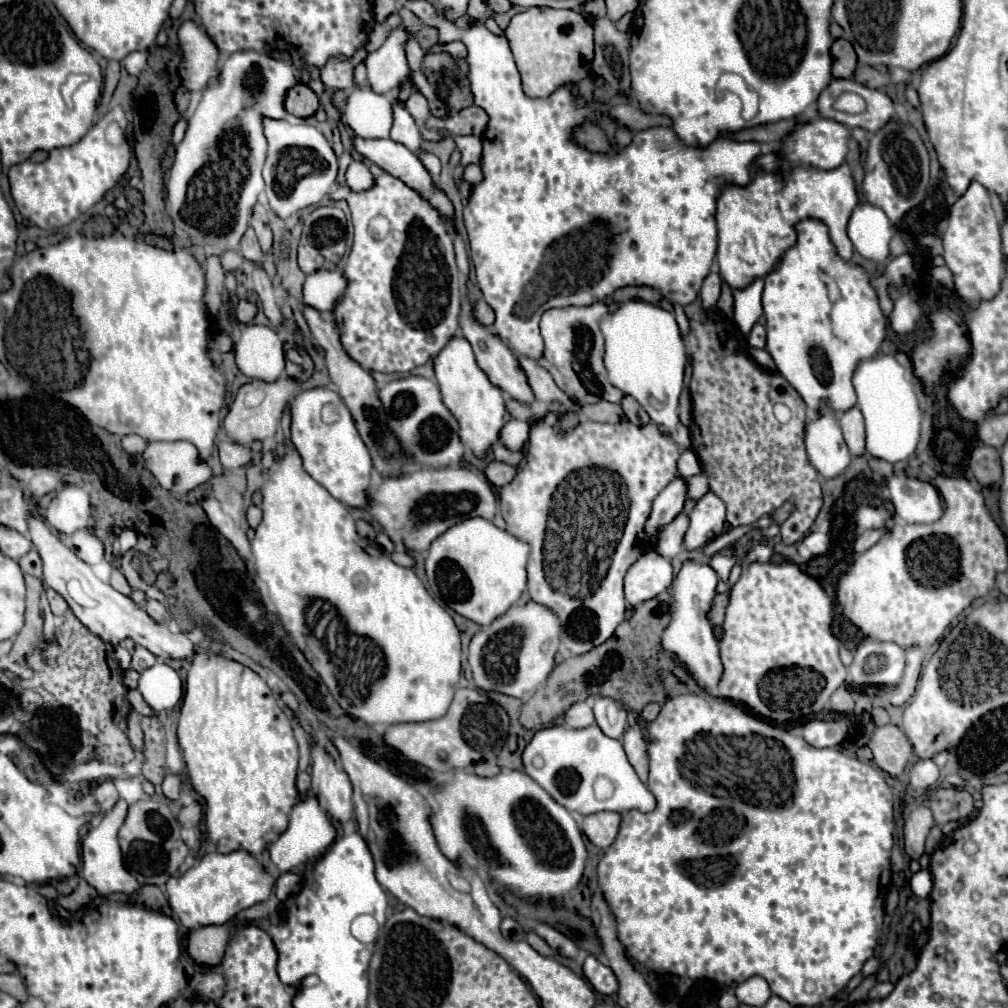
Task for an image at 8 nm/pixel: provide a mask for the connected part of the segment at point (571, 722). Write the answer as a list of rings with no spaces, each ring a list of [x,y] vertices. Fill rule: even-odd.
[[[577,702],[565,712],[565,722],[571,728],[587,728],[595,724],[595,716],[593,716],[593,710],[585,702]]]

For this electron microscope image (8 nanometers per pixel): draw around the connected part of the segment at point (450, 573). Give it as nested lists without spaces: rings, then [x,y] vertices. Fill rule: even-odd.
[[[471,518],[463,520],[463,524],[455,524],[455,528],[449,528],[439,540],[435,540],[429,548],[425,570],[427,580],[433,590],[433,594],[451,610],[465,616],[467,620],[489,626],[495,618],[503,616],[525,592],[527,586],[527,558],[529,558],[529,544],[521,538],[509,534],[507,530],[497,528],[493,522],[483,518]]]

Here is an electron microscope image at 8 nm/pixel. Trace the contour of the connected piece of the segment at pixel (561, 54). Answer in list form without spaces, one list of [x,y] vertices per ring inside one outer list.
[[[529,8],[509,22],[505,36],[511,44],[515,64],[521,72],[523,92],[531,98],[545,98],[563,84],[573,84],[591,74],[593,60],[593,28],[587,18],[577,12]]]

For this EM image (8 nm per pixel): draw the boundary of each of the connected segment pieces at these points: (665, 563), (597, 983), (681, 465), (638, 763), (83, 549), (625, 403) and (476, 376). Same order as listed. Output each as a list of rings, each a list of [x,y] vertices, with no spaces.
[[[647,550],[625,576],[625,600],[639,604],[643,600],[657,598],[673,582],[671,562],[655,550]]]
[[[595,956],[585,958],[583,972],[585,972],[585,978],[589,980],[589,984],[597,992],[601,992],[601,994],[615,994],[617,992],[617,980],[615,980],[613,970],[609,966],[605,966],[603,962],[599,962]]]
[[[692,449],[689,450],[688,457],[684,457],[683,454],[681,455],[677,462],[677,470],[678,476],[685,478],[685,480],[701,472],[701,464],[699,464],[699,459]]]
[[[629,712],[629,728],[623,734],[623,746],[627,752],[629,762],[633,764],[635,772],[643,782],[647,782],[647,772],[649,772],[649,752],[647,752],[647,742],[643,738],[643,728],[641,728],[641,716],[637,712]]]
[[[77,530],[67,544],[77,548],[77,556],[81,560],[85,560],[87,564],[95,564],[99,560],[103,560],[103,544],[97,536],[93,536],[89,530]]]
[[[623,396],[621,406],[623,406],[625,416],[627,416],[633,424],[647,424],[647,422],[649,422],[647,412],[643,410],[643,406],[641,406],[633,396]]]
[[[453,336],[447,342],[447,346],[433,358],[433,370],[445,406],[459,420],[463,444],[469,446],[473,454],[483,456],[491,448],[491,444],[499,440],[499,430],[505,424],[505,402],[501,390],[495,388],[487,374],[477,366],[473,348],[463,336]]]

